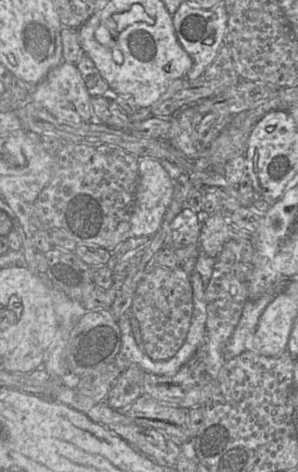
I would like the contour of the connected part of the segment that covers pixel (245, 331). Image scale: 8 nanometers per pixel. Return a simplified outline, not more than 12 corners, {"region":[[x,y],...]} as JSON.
{"region":[[273,298],[248,299],[225,345],[226,361],[252,348],[260,316]]}

